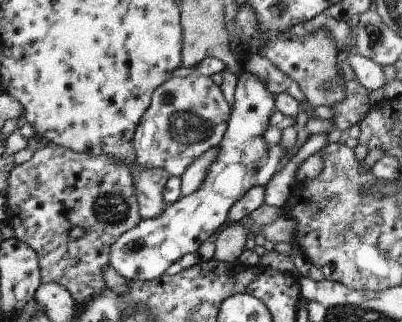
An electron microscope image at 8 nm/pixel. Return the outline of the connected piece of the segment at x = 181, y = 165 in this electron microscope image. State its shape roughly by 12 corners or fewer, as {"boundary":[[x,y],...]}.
{"boundary":[[200,74],[154,91],[135,165],[181,176],[218,147],[231,104]]}

